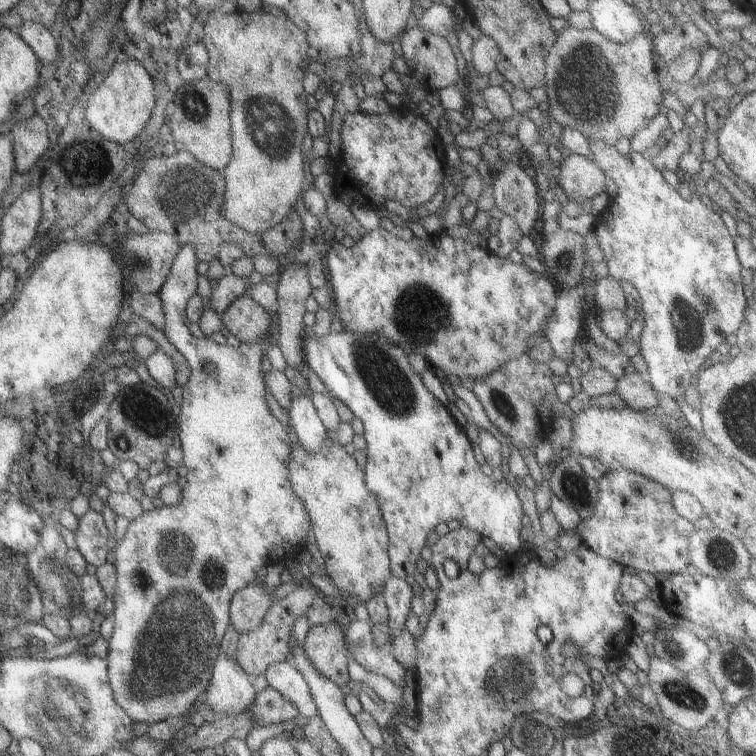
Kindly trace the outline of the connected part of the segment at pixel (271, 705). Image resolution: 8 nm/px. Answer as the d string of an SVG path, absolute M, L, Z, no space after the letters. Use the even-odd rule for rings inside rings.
M265 687L260 692L255 691L253 703L247 710L256 727L282 724L298 715L297 710L270 687Z

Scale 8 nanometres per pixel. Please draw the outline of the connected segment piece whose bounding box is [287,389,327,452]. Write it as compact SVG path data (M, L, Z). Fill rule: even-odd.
M300 390L300 394L290 401L287 414L299 445L305 451L317 451L327 437L326 429L317 417L307 390Z

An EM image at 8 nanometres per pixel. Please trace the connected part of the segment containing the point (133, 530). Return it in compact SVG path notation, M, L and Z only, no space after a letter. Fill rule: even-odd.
M188 245L181 247L173 258L166 280L156 293L160 299L164 319L162 333L167 341L177 349L177 352L185 358L191 369L189 380L181 387L181 406L179 406L176 432L179 437L179 443L181 443L183 466L187 469L187 475L185 476L187 482L185 482L185 486L181 490L181 500L175 506L165 506L165 504L156 501L154 508L141 512L139 516L129 521L125 534L121 536L121 540L116 542L115 547L112 549L115 557L115 562L112 564L115 583L111 598L113 601L113 614L111 616L113 632L109 636L107 655L104 659L106 661L107 681L109 689L112 691L113 701L123 710L123 713L127 714L127 717L133 723L141 722L146 725L166 720L174 721L177 717L192 711L192 705L195 700L201 699L207 689L210 671L219 653L218 647L221 638L230 624L228 620L228 605L233 594L254 582L255 572L261 566L271 566L275 563L283 563L297 558L298 553L305 548L312 528L305 513L305 508L303 508L301 500L293 493L288 480L286 465L292 449L289 445L287 430L271 416L264 400L265 387L260 368L261 356L263 356L269 344L275 343L275 314L268 313L272 324L268 327L266 336L270 338L265 344L240 342L237 346L227 346L225 343L221 345L212 342L208 337L195 338L193 334L189 334L186 328L187 322L184 319L184 309L188 299L195 294L196 279L198 278L198 274L195 271L197 263L198 261L195 259L192 247ZM205 360L212 362L215 367L211 374L208 374L203 366Z

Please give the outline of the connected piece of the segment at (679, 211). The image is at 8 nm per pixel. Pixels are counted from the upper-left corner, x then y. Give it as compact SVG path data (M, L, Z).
M585 139L592 162L615 186L613 198L594 218L593 234L603 252L608 276L619 282L627 280L639 294L639 309L644 322L638 350L647 365L644 377L655 393L679 397L690 384L691 376L703 368L711 354L725 342L726 336L741 325L748 292L740 280L741 266L734 250L734 240L721 221L719 212L699 196L683 200L665 183L662 172L656 170L642 154L618 152L604 141Z

